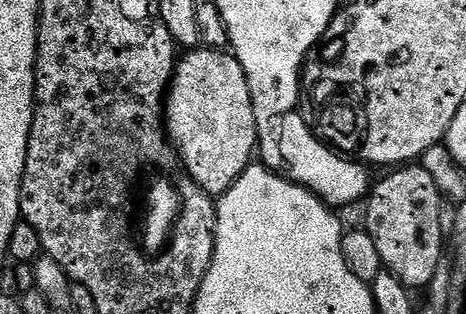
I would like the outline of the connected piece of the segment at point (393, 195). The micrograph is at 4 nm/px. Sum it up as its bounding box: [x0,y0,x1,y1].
[364,164,444,288]

